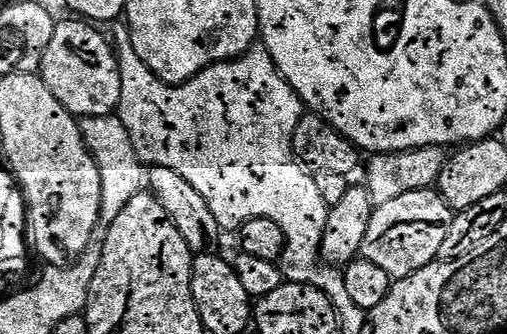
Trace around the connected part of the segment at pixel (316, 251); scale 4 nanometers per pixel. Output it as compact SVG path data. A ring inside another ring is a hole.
M255 45L236 59L204 67L181 85L162 82L139 61L133 49L118 55L118 68L122 88L116 117L142 163L180 173L208 201L208 209L212 209L216 221L227 232L237 232L256 217L276 221L286 234L286 251L280 260L283 276L291 283L311 283L322 288L339 309L352 308L352 297L344 289L342 271L320 262L328 212L323 188L294 155L294 130L304 114L304 104L276 69L265 47Z

